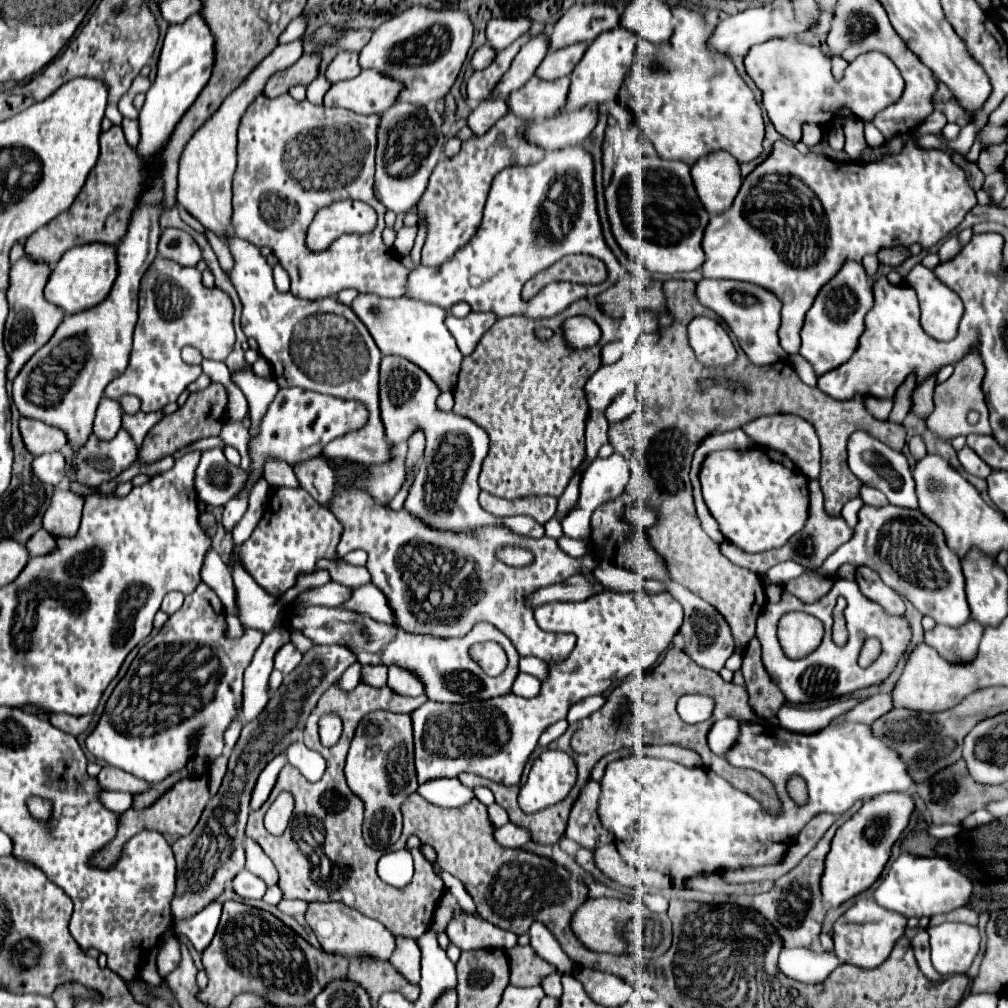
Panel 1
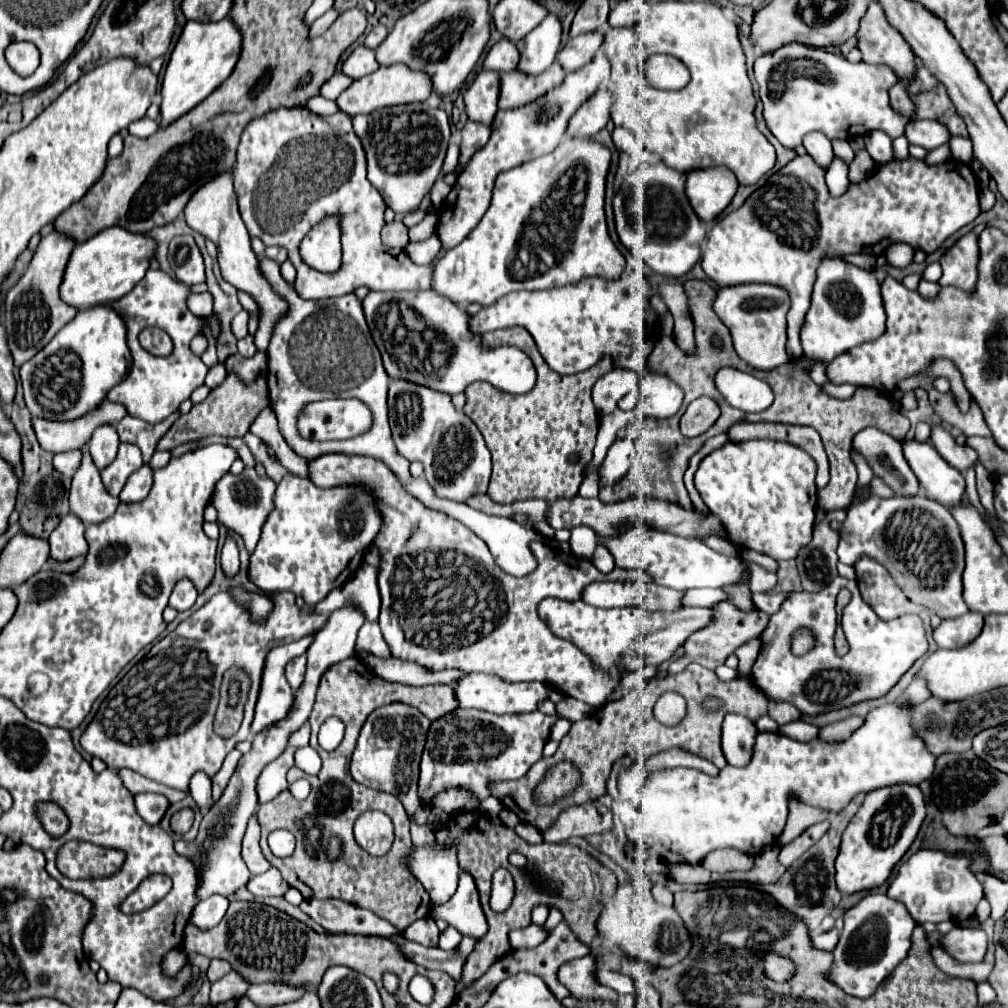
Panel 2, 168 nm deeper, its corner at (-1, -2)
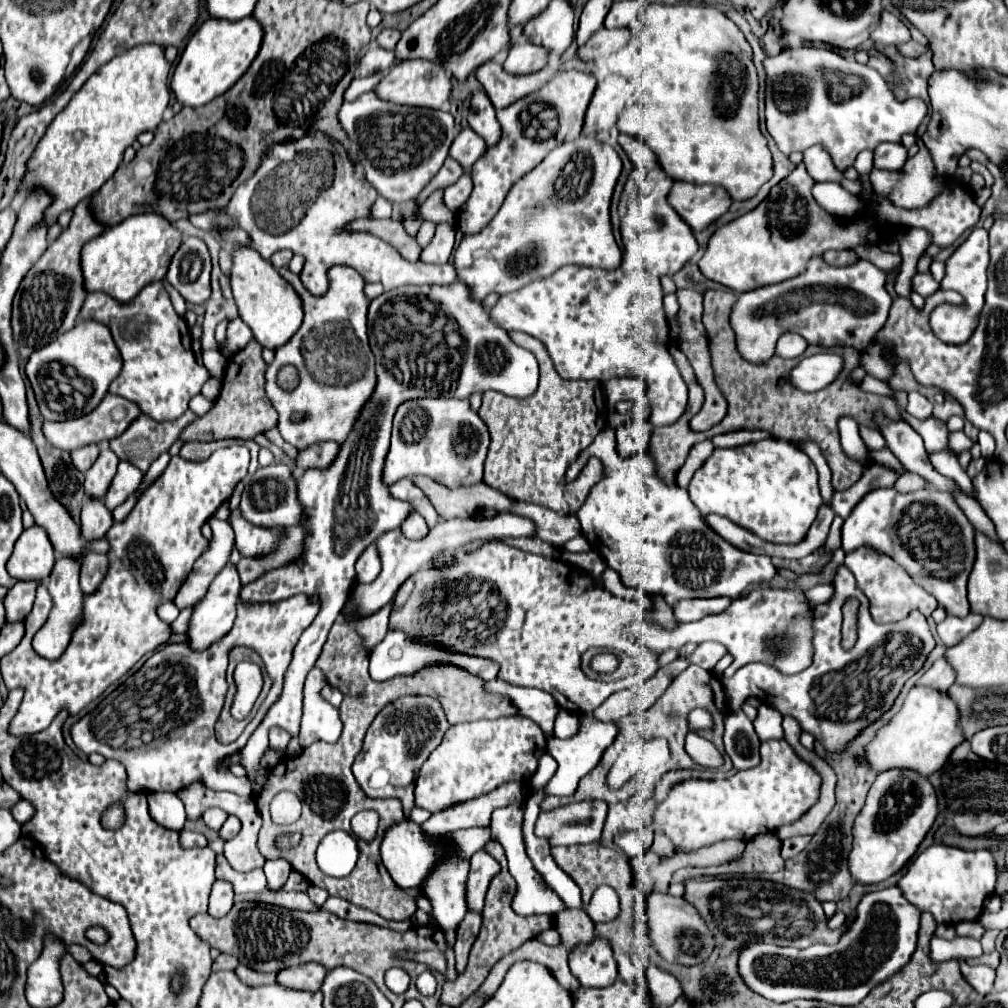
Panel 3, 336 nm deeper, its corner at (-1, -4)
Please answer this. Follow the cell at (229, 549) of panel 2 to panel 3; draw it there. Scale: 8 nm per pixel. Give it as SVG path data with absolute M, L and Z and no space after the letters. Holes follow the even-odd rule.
M228 562L226 568L222 568L222 572L218 572L218 576L212 580L206 596L196 604L196 610L192 614L188 638L190 638L190 646L194 650L208 648L212 642L222 638L232 628L232 622L236 618L236 598L240 594L240 588L242 588L242 584L240 584L238 570L234 568L232 562Z

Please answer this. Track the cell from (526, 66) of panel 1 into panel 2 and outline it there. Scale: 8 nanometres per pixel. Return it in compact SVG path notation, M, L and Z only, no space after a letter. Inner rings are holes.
M548 14L534 30L518 40L520 64L526 74L540 74L554 62L562 42L562 22L556 14Z

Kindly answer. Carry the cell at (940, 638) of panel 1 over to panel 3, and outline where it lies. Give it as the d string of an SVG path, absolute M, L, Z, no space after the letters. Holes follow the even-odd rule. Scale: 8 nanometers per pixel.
M970 612L964 618L946 616L946 620L938 624L938 636L950 648L950 646L956 646L970 632L974 632L980 624L982 624L982 616L980 614L974 614L974 612Z

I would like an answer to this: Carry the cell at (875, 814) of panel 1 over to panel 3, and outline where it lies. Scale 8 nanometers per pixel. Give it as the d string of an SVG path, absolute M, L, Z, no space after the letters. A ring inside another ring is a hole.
M910 770L876 776L866 806L854 820L854 844L848 856L850 876L860 884L878 884L896 874L916 852L938 816L938 800L928 778Z

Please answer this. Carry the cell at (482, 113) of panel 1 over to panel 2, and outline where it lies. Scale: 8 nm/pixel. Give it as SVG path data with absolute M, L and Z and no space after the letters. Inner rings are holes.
M466 122L466 126L462 128L462 142L460 142L460 160L458 160L458 168L456 172L460 174L464 170L464 166L468 164L468 160L486 146L490 138L490 128L482 126L478 122Z

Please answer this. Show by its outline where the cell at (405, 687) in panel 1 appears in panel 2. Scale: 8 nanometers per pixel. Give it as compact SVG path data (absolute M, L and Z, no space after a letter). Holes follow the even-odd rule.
M322 454L308 462L308 476L320 488L360 482L370 486L376 496L384 524L374 544L386 550L382 570L378 572L382 594L380 628L392 654L430 666L430 670L458 668L464 672L486 672L504 682L538 680L594 708L602 708L608 702L620 684L620 676L598 670L592 658L576 644L554 636L538 616L538 604L544 598L576 602L592 582L650 584L652 578L648 574L614 568L606 576L590 560L568 558L568 554L552 552L550 546L534 542L532 554L538 566L532 574L516 578L494 562L484 540L448 514L430 510L410 496L394 472L380 460L356 454ZM494 598L502 598L502 610L498 610Z

